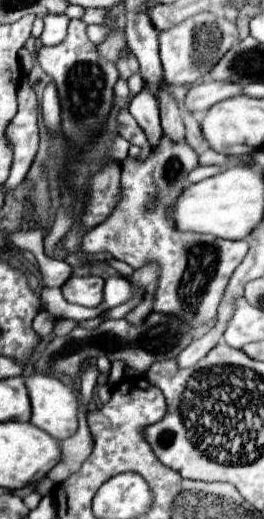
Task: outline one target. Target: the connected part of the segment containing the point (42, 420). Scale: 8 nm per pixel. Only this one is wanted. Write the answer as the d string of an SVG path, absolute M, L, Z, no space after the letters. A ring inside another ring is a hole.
M31 374L25 378L33 416L31 422L57 440L65 440L77 432L79 402L71 386L55 376Z

